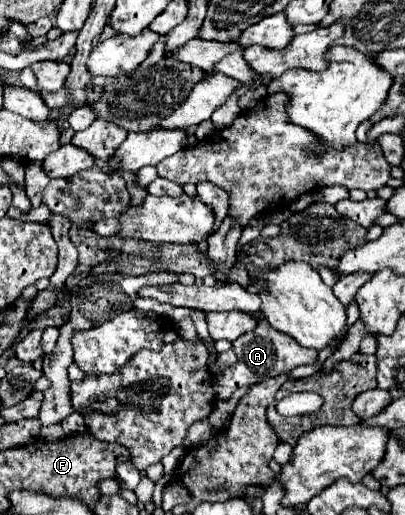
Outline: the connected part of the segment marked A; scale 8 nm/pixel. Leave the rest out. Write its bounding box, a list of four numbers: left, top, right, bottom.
[213,318,317,400]

